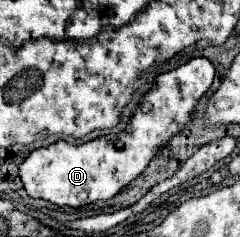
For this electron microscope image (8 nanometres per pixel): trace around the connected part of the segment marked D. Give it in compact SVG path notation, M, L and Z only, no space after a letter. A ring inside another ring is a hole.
M192 58L190 62L160 74L158 84L144 96L136 108L126 130L94 138L84 144L68 144L58 140L46 148L32 150L20 164L20 178L32 198L50 200L58 206L80 208L98 200L114 198L138 174L144 172L148 162L192 120L198 100L206 94L214 80L214 66L206 58Z

